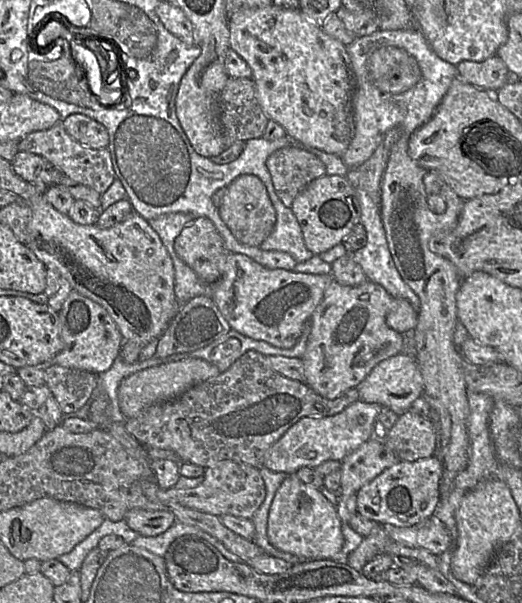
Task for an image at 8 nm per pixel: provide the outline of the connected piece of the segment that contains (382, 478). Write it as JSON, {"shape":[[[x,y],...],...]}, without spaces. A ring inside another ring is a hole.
{"shape":[[[439,456],[417,461],[399,461],[362,486],[356,492],[357,512],[381,525],[391,524],[408,527],[433,515],[440,503],[439,484],[443,473],[443,464]]]}

